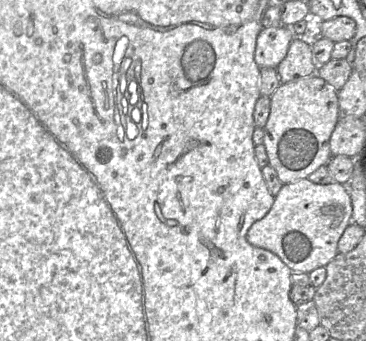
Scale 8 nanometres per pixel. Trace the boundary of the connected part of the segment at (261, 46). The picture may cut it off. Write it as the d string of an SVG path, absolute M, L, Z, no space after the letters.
M285 26L263 28L257 36L255 62L261 68L276 68L285 58L293 33Z

